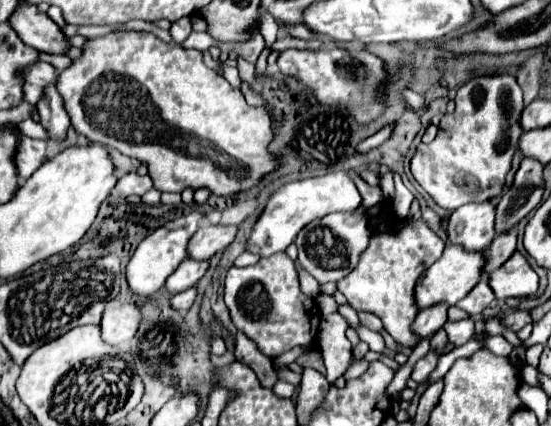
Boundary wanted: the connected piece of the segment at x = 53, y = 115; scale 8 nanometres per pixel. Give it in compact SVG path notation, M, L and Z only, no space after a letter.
M55 85L53 89L49 89L49 93L45 93L45 97L41 97L41 101L37 103L37 111L41 117L39 123L49 133L49 139L63 141L67 137L67 129L71 123L69 123L69 115L63 109L63 101Z

